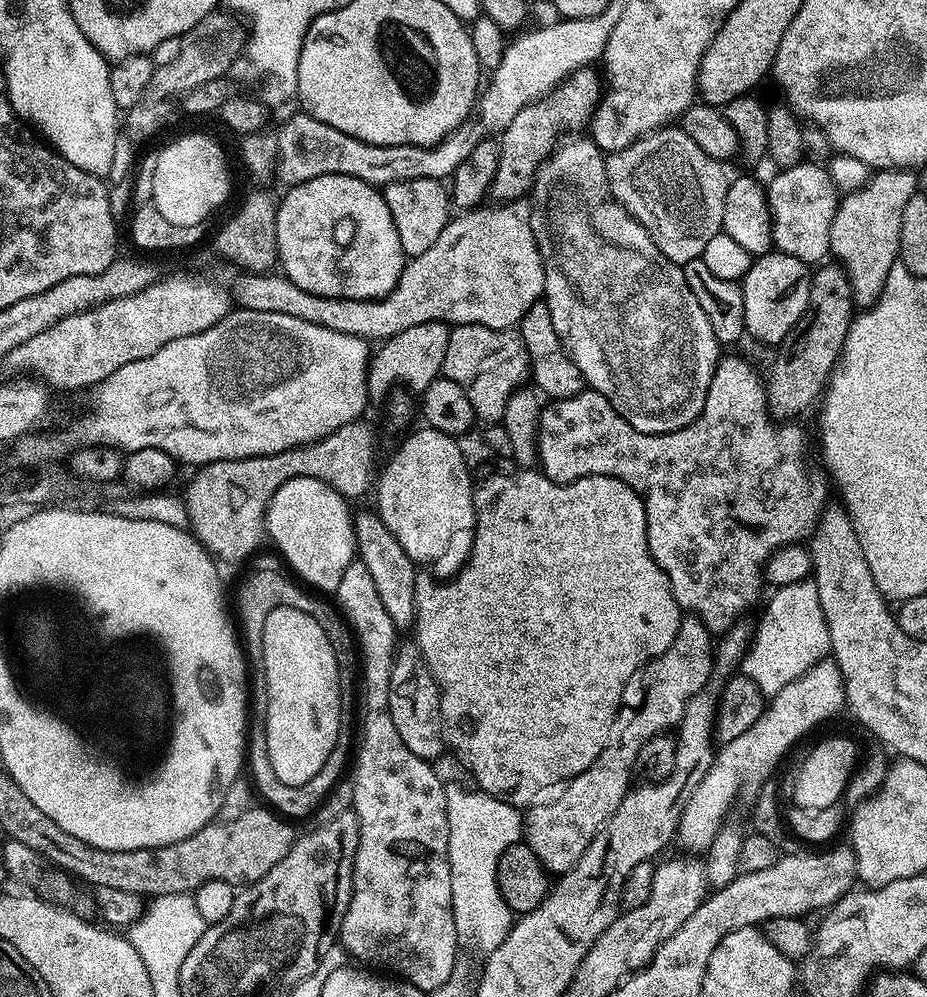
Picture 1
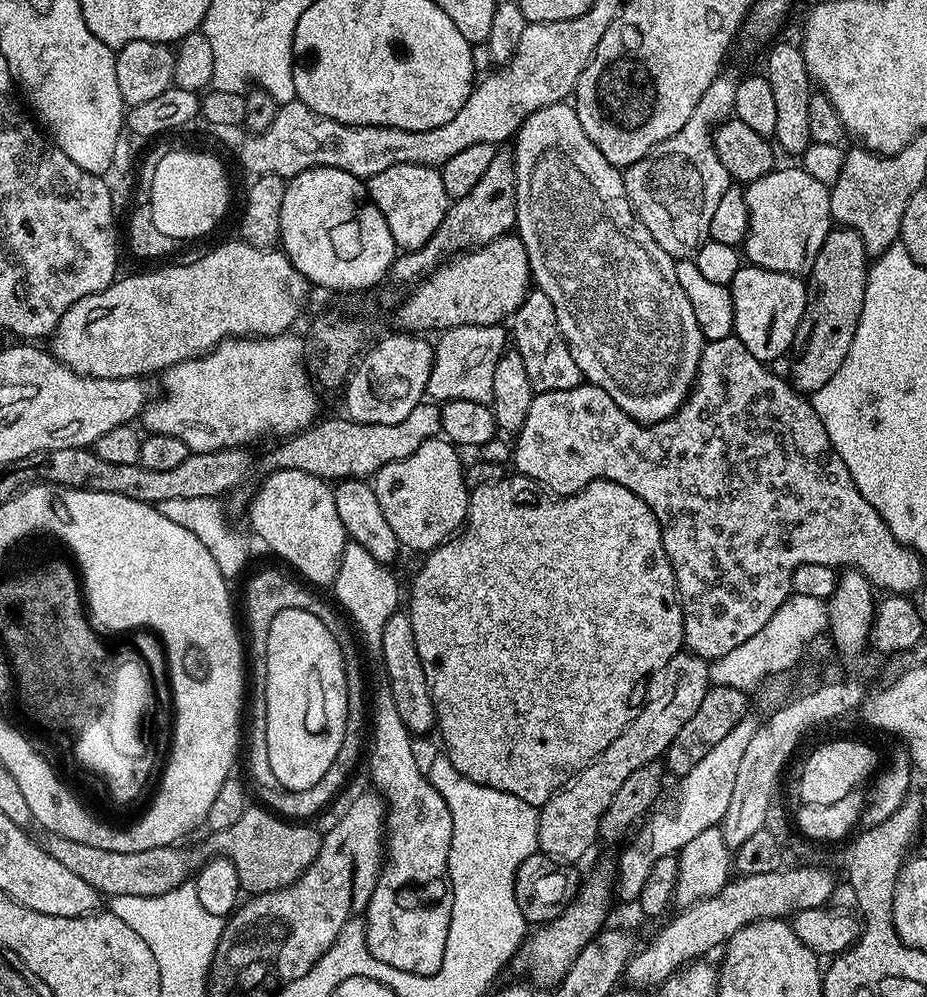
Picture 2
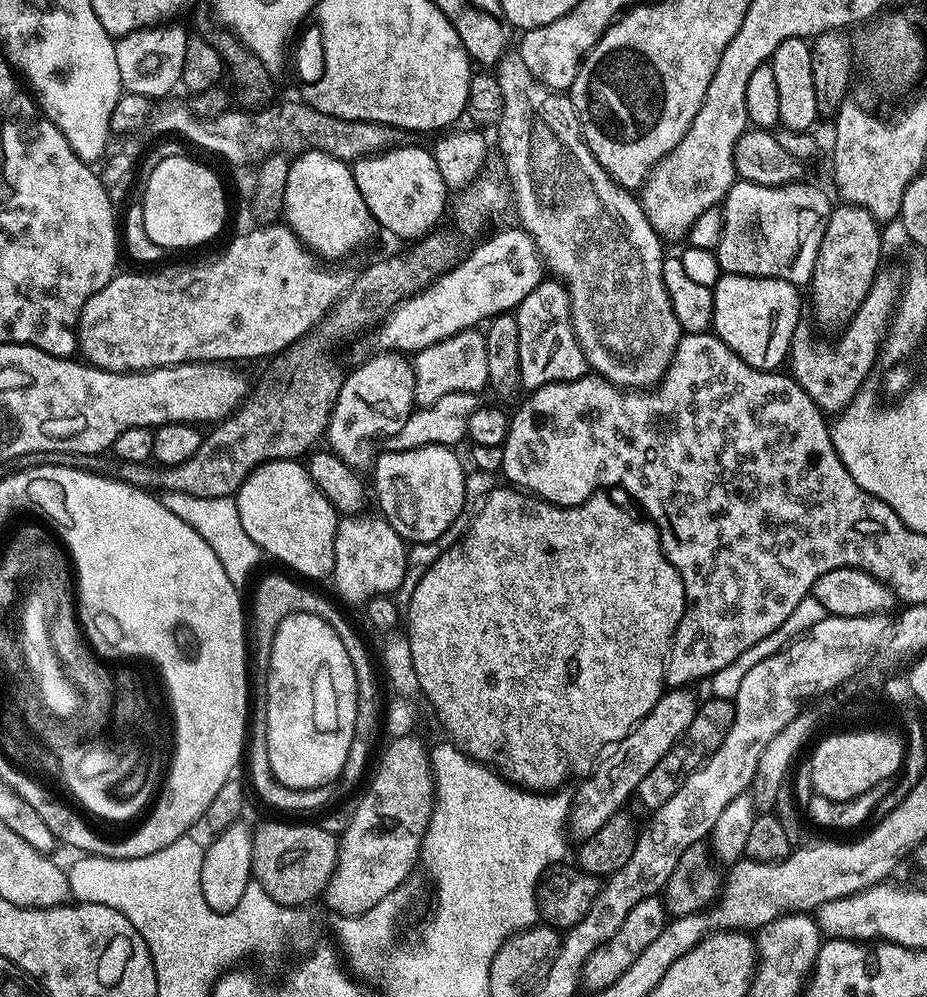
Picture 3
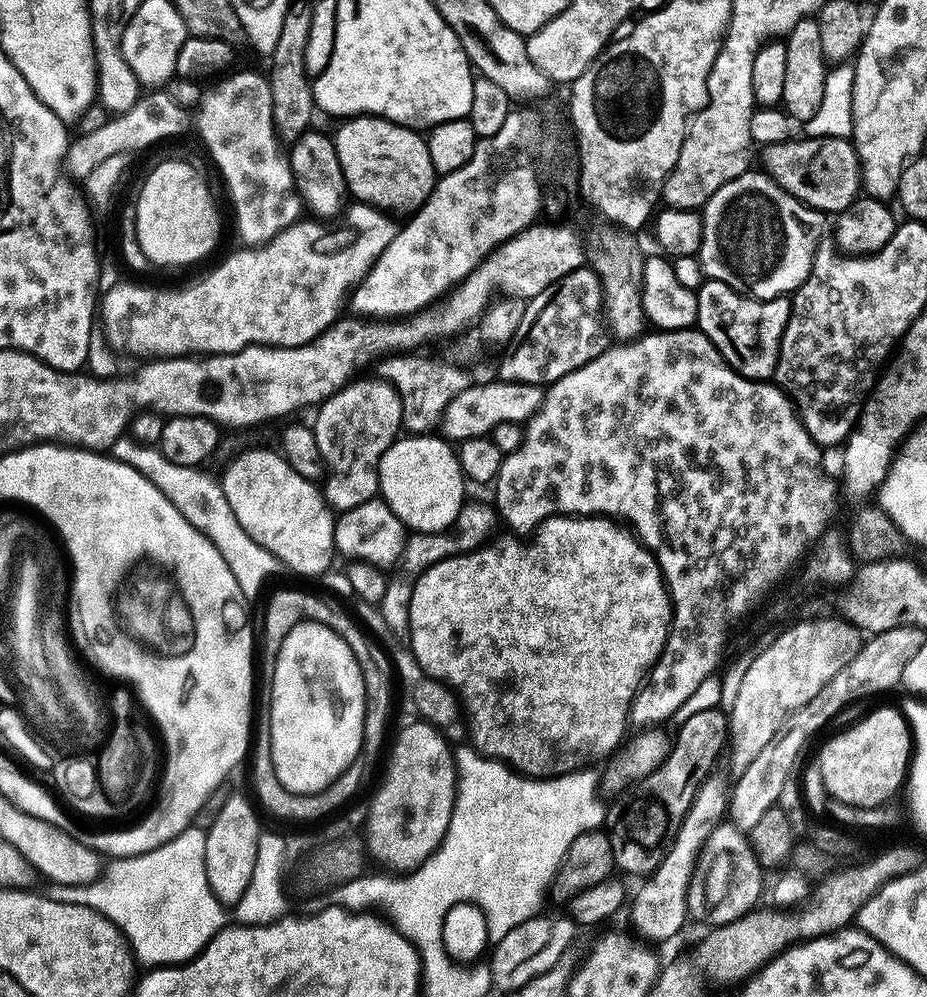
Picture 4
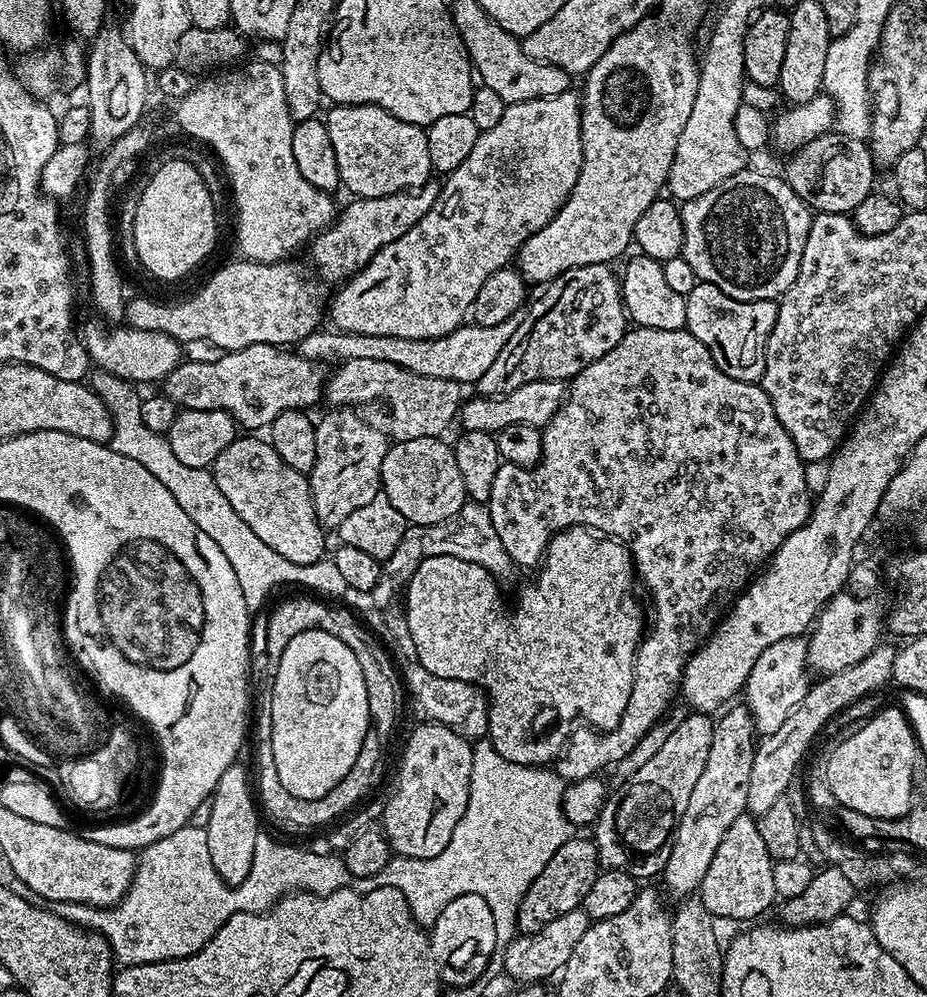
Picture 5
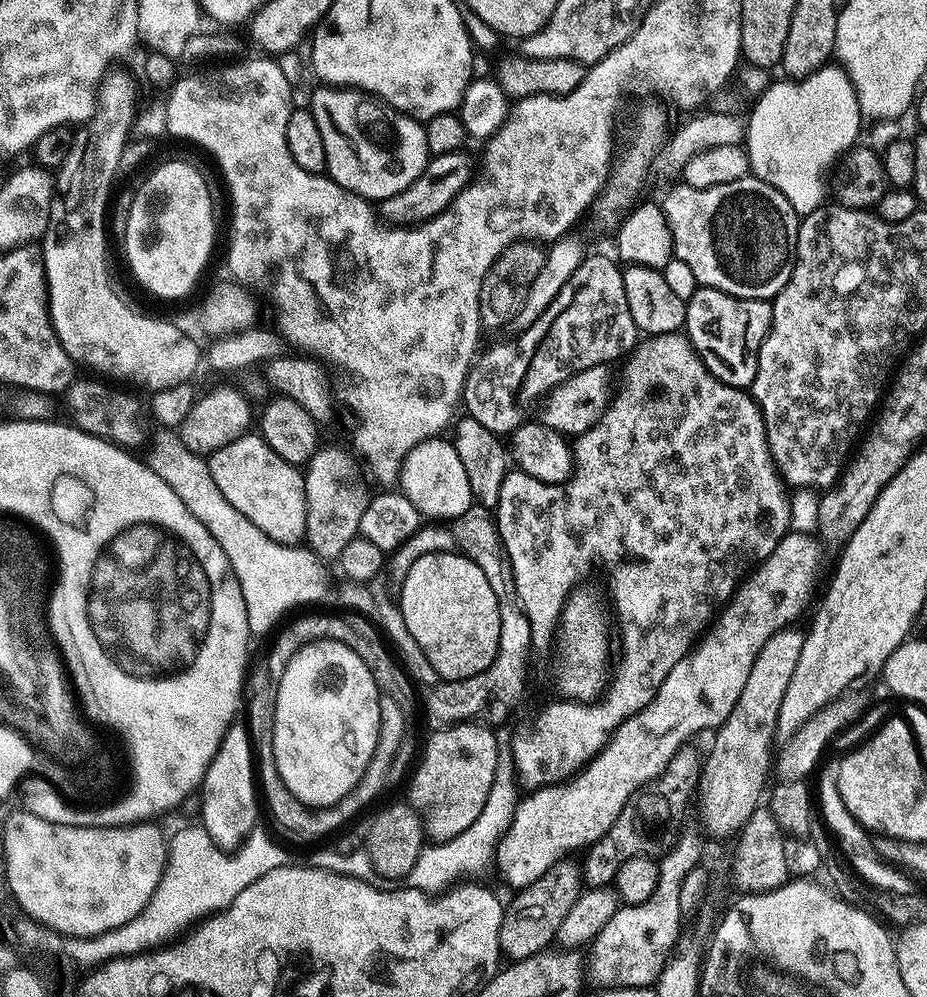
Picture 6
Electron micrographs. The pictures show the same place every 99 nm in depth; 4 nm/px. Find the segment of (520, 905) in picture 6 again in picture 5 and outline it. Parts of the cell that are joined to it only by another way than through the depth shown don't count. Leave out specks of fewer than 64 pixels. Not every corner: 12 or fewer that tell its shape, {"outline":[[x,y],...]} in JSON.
{"outline":[[570,836],[524,895],[517,929],[583,905],[600,873],[593,839]]}

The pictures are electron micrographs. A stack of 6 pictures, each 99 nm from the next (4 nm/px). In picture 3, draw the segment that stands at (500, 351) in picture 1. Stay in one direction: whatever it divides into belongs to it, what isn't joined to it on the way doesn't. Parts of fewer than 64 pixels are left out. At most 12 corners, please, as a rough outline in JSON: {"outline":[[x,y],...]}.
{"outline":[[459,332],[411,357],[421,408],[483,393],[486,342]]}

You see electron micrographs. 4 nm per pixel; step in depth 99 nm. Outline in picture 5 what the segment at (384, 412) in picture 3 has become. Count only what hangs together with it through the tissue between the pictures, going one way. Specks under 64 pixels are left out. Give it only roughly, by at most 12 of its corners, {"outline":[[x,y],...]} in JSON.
{"outline":[[345,406],[315,421],[316,516],[339,529],[382,492],[390,440]]}

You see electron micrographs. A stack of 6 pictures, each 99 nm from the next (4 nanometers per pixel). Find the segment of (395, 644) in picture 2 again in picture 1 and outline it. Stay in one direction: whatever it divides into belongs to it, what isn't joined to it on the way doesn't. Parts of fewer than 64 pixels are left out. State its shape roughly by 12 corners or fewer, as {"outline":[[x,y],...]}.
{"outline":[[414,640],[392,660],[387,701],[403,745],[446,748],[440,688]]}

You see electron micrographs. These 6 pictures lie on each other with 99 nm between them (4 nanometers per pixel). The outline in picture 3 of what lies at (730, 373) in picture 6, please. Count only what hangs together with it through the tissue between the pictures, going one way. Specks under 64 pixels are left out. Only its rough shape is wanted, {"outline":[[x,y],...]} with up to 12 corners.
{"outline":[[721,275],[711,331],[763,372],[788,359],[797,285]]}

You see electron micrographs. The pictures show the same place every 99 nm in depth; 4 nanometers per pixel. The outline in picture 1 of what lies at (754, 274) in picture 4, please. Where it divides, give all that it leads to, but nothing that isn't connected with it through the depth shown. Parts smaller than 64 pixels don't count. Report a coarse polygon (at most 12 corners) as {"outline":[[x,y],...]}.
{"outline":[[801,162],[766,184],[775,251],[829,255],[838,203],[827,167]]}

